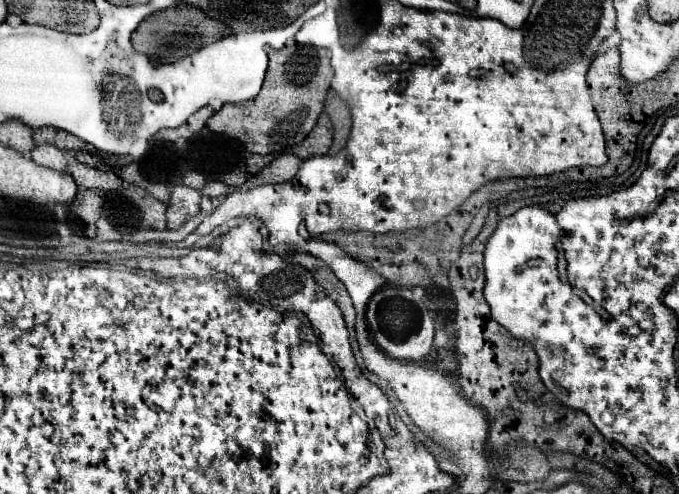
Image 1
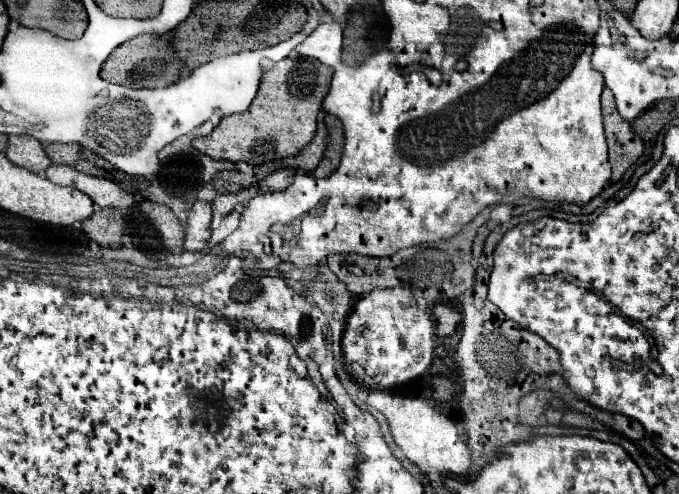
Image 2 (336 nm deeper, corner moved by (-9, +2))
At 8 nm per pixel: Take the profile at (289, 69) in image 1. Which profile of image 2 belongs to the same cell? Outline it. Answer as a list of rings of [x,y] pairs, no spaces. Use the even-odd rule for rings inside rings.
[[[284,58],[280,62],[262,62],[264,76],[260,80],[258,94],[250,108],[240,114],[222,118],[222,122],[204,138],[192,140],[192,146],[214,158],[228,162],[264,164],[298,154],[316,132],[316,114],[322,108],[322,100],[328,94],[332,68],[310,58]]]

